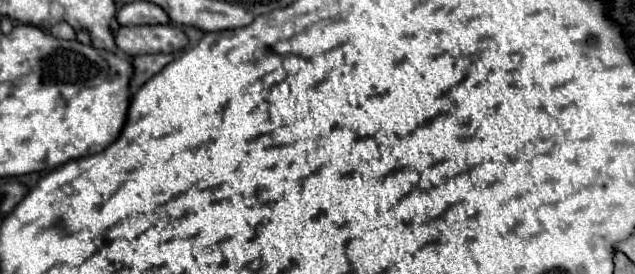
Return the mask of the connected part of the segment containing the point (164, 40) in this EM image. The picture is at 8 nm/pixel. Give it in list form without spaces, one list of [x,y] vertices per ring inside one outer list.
[[[169,24],[161,26],[119,26],[113,32],[115,44],[127,56],[181,52],[187,46],[187,36]]]

